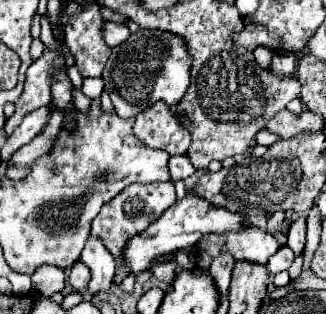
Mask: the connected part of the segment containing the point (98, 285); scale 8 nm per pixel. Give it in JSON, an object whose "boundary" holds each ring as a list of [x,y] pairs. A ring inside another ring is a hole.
{"boundary":[[[88,236],[80,260],[92,272],[92,280],[88,284],[86,294],[94,296],[98,292],[106,292],[114,280],[114,258],[98,236]]]}

